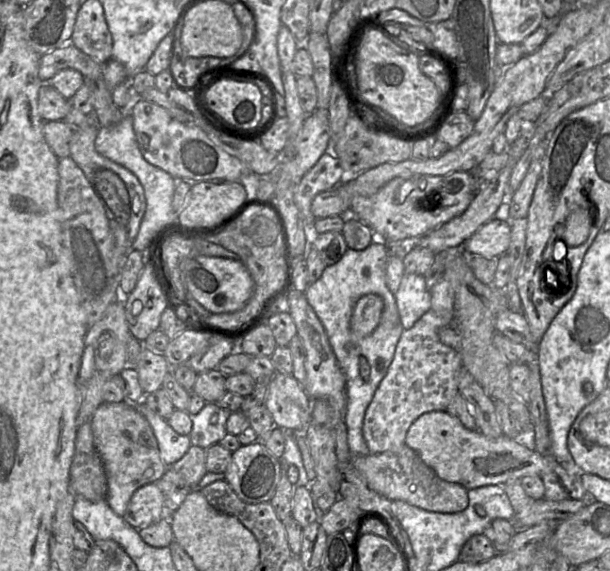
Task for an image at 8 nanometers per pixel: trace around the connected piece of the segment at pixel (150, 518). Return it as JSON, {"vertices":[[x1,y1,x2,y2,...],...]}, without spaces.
{"vertices":[[157,483,138,488,122,516,135,529,149,526,163,517,165,517,164,496]]}

